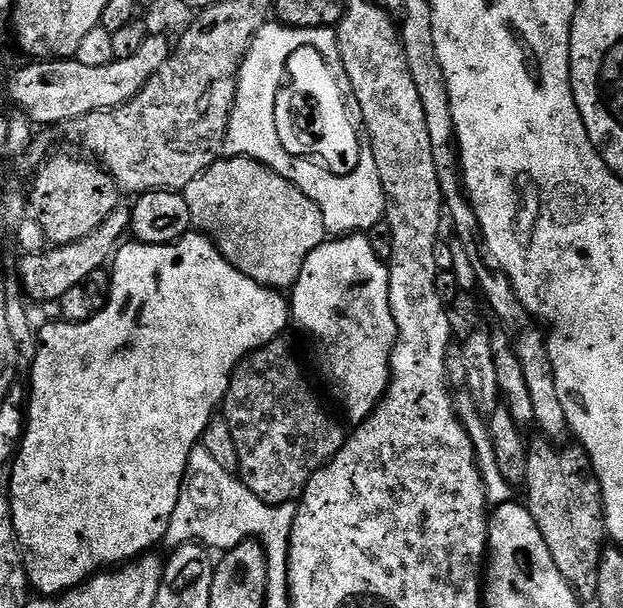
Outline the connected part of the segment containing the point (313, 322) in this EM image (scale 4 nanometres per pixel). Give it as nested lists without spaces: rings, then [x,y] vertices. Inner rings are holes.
[[[341,235],[338,241],[327,239],[303,263],[303,271],[299,279],[293,284],[291,290],[291,317],[301,329],[306,329],[311,336],[317,340],[317,345],[321,348],[321,361],[325,364],[325,369],[329,372],[329,377],[341,388],[341,397],[345,400],[345,413],[353,420],[353,423],[366,421],[377,409],[377,404],[385,397],[385,392],[389,390],[389,364],[393,348],[397,342],[397,328],[395,327],[395,315],[391,315],[391,299],[389,298],[389,267],[388,264],[371,247],[368,236],[365,235]]]

